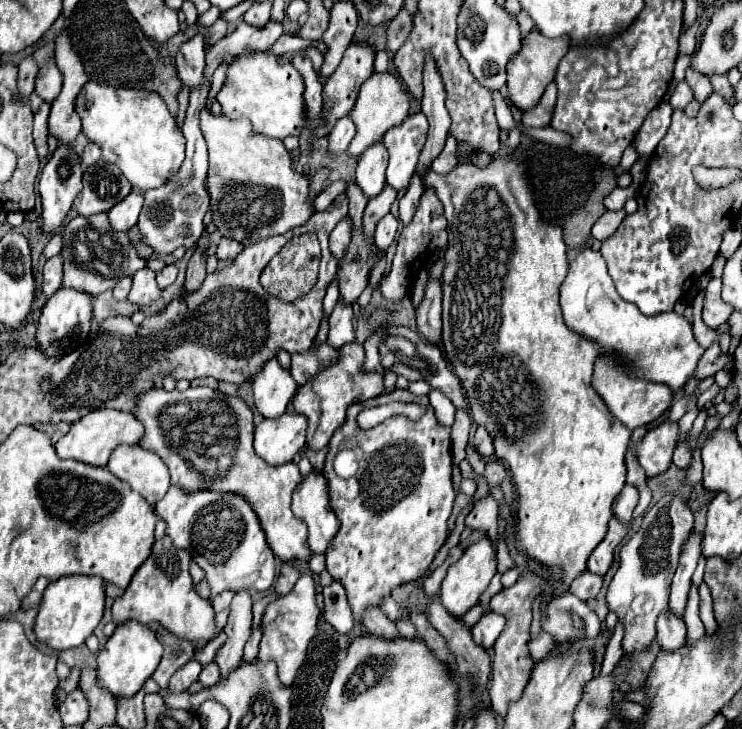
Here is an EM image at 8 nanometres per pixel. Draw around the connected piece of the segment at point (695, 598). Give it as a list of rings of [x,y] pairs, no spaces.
[[[695,584],[691,586],[685,624],[687,624],[687,642],[695,644],[705,634],[705,626],[703,626],[703,622],[699,618],[699,594],[697,594],[697,586]]]

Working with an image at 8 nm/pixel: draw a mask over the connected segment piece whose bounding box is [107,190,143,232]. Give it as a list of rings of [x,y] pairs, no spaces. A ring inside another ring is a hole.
[[[133,190],[125,200],[121,200],[117,206],[113,206],[107,212],[111,226],[115,230],[123,230],[123,232],[127,232],[129,228],[133,228],[137,224],[137,218],[139,218],[141,204],[143,204],[143,196]]]

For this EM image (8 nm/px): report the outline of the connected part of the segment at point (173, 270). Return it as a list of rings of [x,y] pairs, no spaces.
[[[169,264],[161,272],[157,272],[157,284],[161,288],[167,288],[169,284],[173,284],[175,278],[177,278],[177,266],[173,266],[173,264]]]

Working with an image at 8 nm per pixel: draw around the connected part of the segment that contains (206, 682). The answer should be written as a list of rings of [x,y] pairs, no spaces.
[[[209,662],[203,666],[201,674],[199,674],[199,680],[203,684],[203,688],[209,688],[209,686],[215,686],[219,682],[219,666],[215,662]]]

